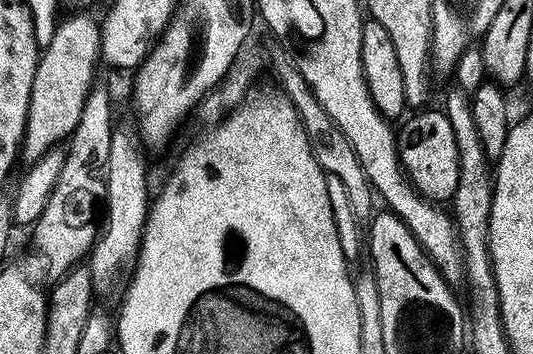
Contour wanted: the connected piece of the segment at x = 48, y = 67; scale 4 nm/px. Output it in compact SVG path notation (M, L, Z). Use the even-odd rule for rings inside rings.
M71 16L52 34L48 44L46 41L39 57L39 64L35 67L35 77L31 87L29 110L27 111L27 126L23 130L21 141L21 156L22 158L24 156L27 162L40 160L46 152L52 151L56 146L59 146L59 143L62 145L75 133L75 127L79 124L81 110L85 106L87 95L96 83L95 67L100 67L101 64L100 35L100 25L93 17Z

